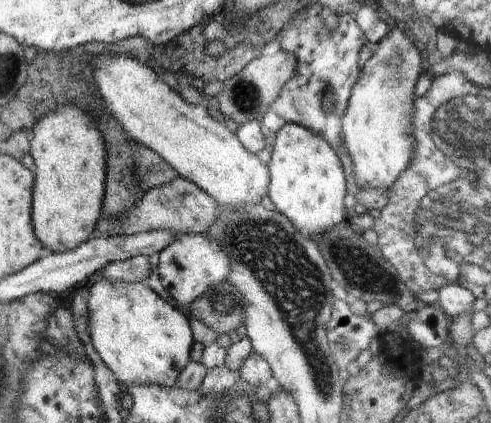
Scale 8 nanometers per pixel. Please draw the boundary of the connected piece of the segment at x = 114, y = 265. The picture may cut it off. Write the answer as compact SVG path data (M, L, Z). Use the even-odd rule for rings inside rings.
M136 255L126 260L110 262L100 270L99 277L111 281L146 284L152 274L148 256Z

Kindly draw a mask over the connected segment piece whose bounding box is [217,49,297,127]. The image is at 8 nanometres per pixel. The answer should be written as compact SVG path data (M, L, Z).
M284 49L274 55L256 55L235 77L222 82L223 88L217 95L220 112L226 119L233 120L238 127L248 120L261 122L270 104L280 96L284 84L296 74L296 65L296 57Z

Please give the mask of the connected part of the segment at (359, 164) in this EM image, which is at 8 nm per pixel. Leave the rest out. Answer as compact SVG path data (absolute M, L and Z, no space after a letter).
M392 25L393 29L374 46L371 58L361 69L342 117L344 144L353 162L356 184L362 188L391 188L408 168L416 148L412 136L416 102L414 90L426 62L409 32Z

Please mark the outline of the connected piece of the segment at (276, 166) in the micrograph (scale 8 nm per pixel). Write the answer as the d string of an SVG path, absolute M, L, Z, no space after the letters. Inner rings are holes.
M284 124L274 138L268 168L270 200L306 238L314 240L314 236L324 236L332 227L348 223L349 210L344 206L346 174L336 150L320 134L299 124Z

